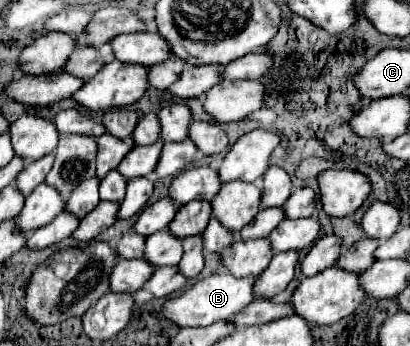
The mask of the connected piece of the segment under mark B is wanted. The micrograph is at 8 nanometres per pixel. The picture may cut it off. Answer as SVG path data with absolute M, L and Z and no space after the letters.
M227 271L213 273L211 277L189 287L183 295L169 299L163 305L163 317L167 317L169 321L173 321L179 327L199 327L199 325L211 325L215 321L231 321L235 317L235 313L245 309L255 299L255 295L253 295L255 281L257 281L257 277L237 279L235 275L231 275Z

